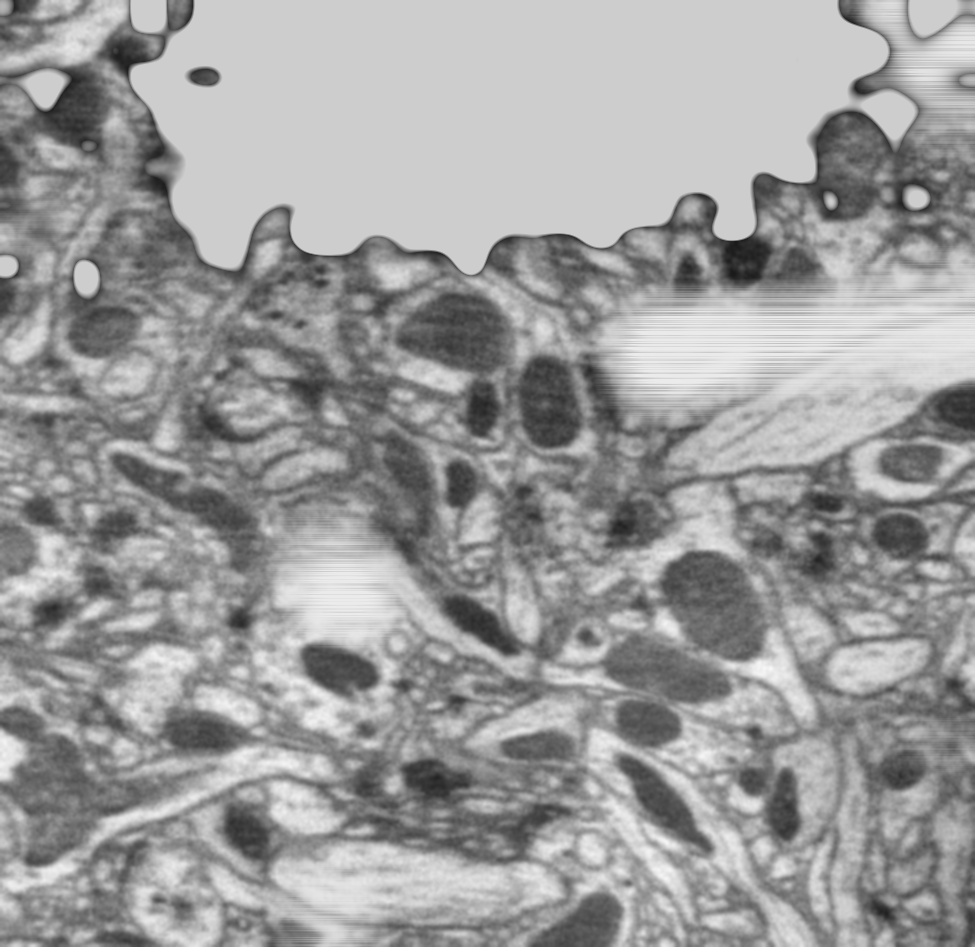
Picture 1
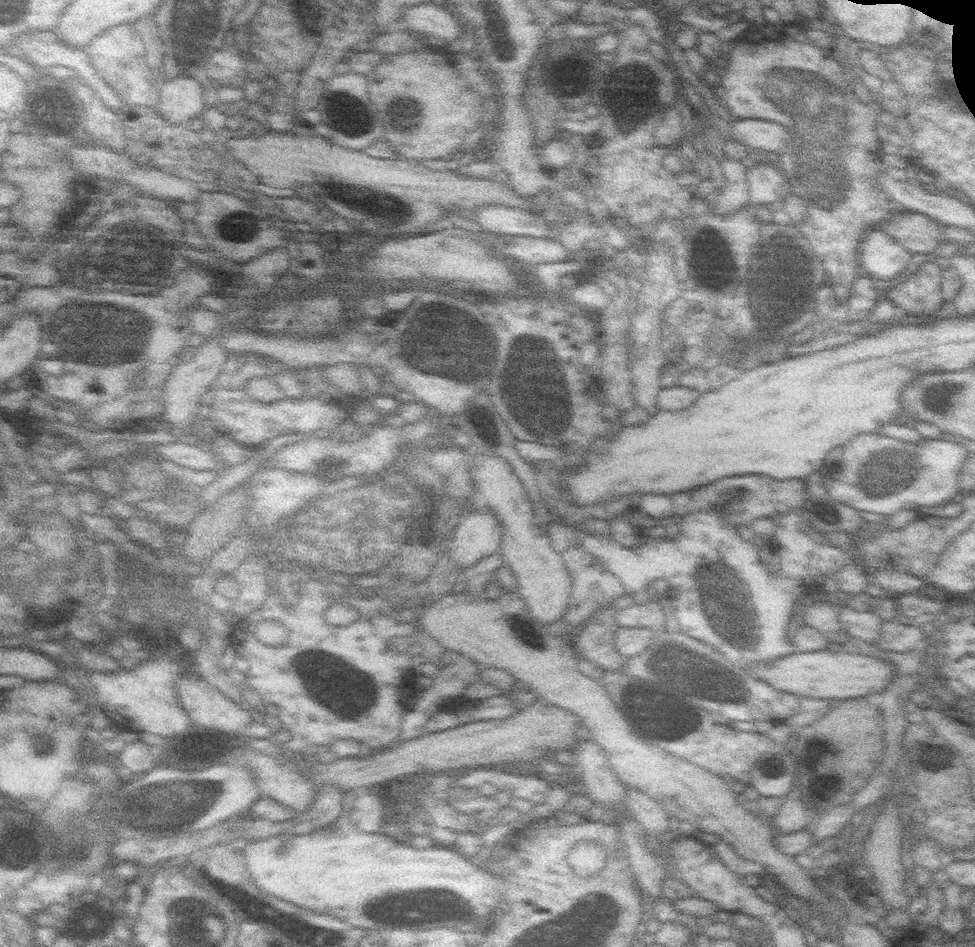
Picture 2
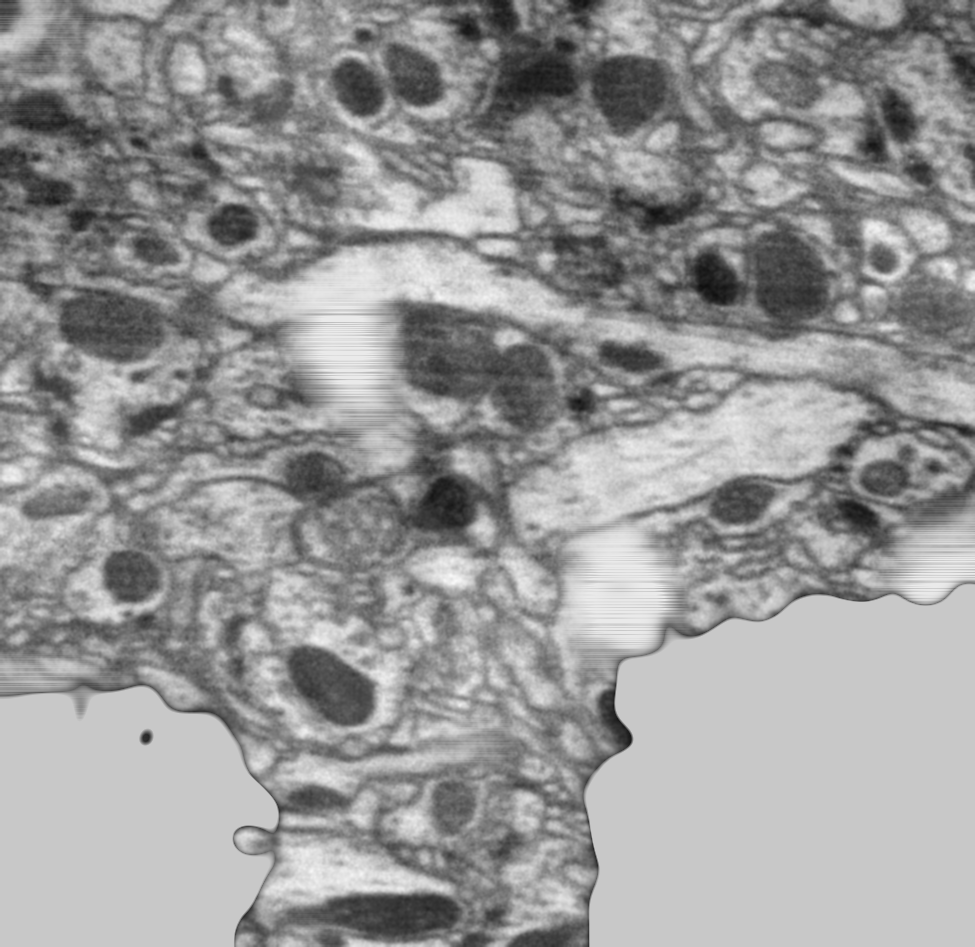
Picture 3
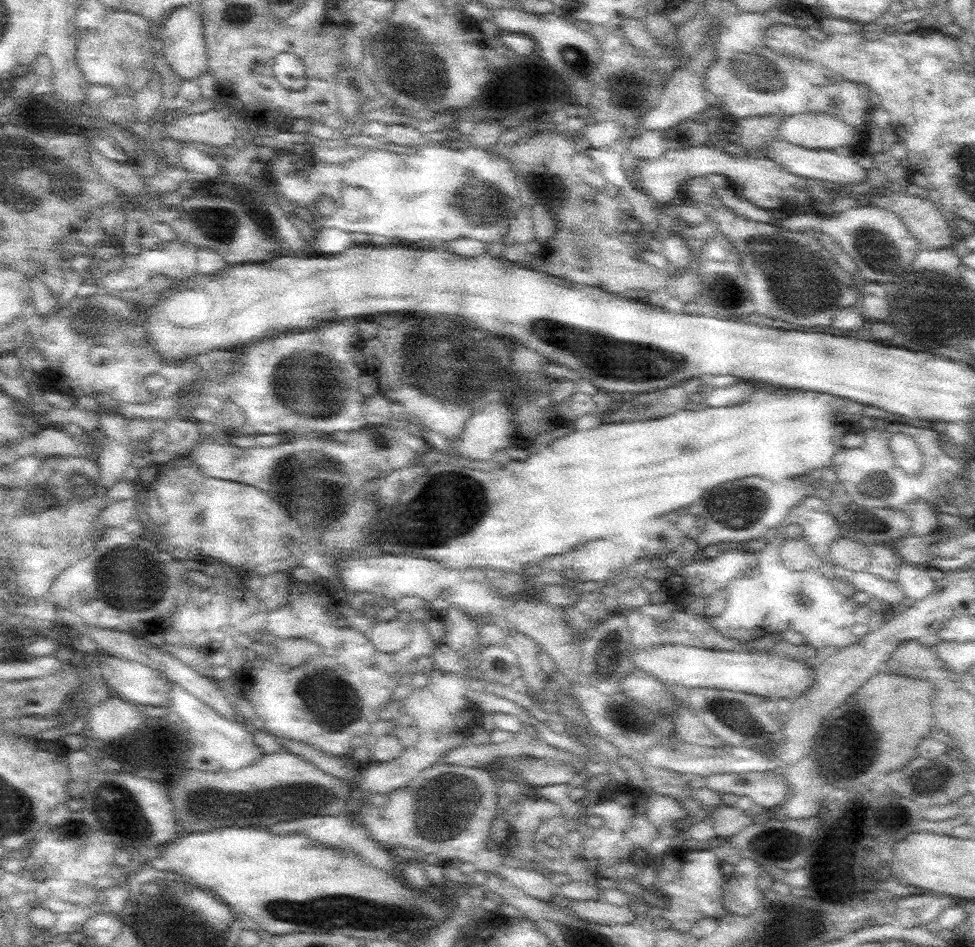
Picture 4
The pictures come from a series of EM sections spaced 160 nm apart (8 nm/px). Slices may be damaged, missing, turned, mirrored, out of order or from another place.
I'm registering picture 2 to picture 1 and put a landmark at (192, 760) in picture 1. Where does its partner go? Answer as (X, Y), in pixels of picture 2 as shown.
(203, 770)

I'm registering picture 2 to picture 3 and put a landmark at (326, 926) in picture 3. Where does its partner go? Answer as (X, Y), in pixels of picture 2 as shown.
(330, 925)

